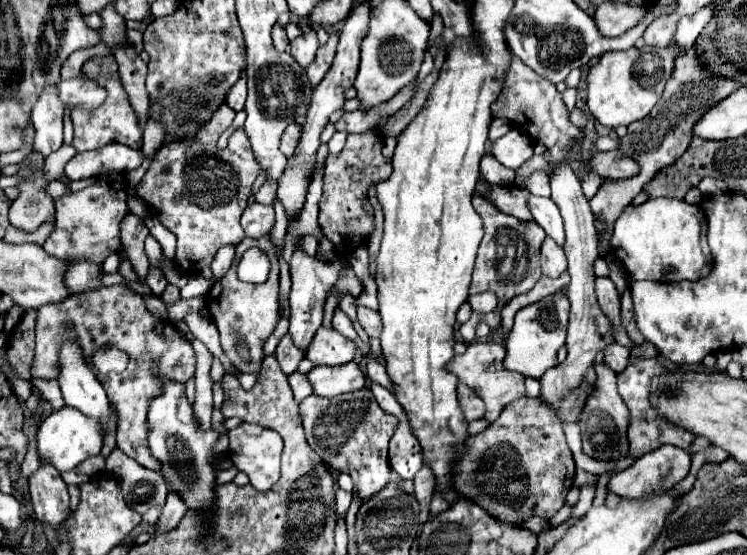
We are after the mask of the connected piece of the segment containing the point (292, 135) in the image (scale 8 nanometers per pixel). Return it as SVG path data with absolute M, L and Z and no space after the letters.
M290 123L290 125L286 127L286 131L284 131L284 135L282 135L282 141L280 141L280 151L282 151L286 157L290 157L290 155L293 155L294 151L296 151L299 139L300 125Z

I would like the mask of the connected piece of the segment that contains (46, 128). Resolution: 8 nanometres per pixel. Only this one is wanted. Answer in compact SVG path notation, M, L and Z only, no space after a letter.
M46 85L36 105L32 107L32 123L36 127L34 151L40 153L42 157L60 149L62 117L64 117L64 105L58 97L58 85Z

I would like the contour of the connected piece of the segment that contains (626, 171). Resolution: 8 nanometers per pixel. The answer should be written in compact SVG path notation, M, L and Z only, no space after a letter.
M604 151L596 153L590 159L592 171L596 171L600 177L610 177L610 179L630 179L640 173L638 163L632 157L622 155L620 151Z

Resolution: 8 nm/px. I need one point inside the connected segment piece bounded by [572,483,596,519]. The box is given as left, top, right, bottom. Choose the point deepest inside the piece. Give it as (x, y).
(587, 492)

